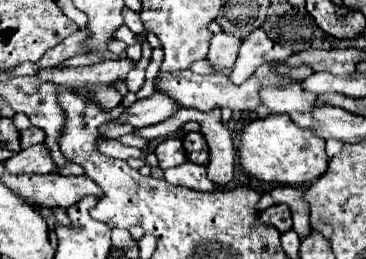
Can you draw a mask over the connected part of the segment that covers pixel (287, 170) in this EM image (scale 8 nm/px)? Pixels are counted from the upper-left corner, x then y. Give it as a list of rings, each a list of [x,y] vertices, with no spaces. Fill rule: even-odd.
[[[267,115],[251,121],[241,135],[239,145],[241,165],[247,173],[261,181],[279,185],[303,185],[319,179],[327,171],[325,141],[315,137],[311,131],[297,127],[289,115]]]

